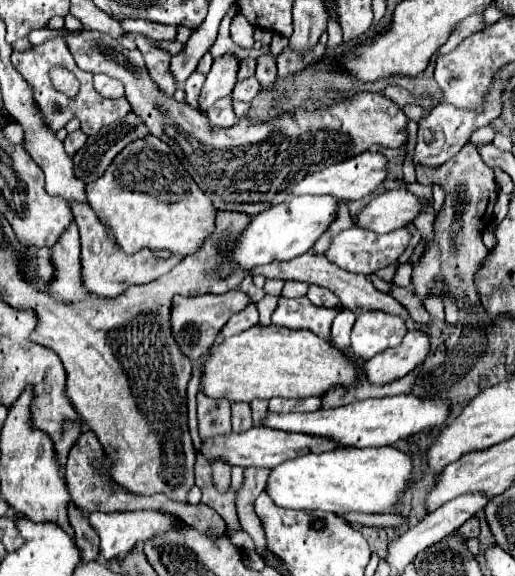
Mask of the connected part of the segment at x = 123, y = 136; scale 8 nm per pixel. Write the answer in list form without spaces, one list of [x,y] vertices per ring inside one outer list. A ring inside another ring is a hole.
[[[128,112],[122,120],[104,126],[98,134],[88,136],[86,144],[72,156],[76,178],[84,184],[98,180],[130,142],[142,140],[148,134],[150,130],[134,112]]]

